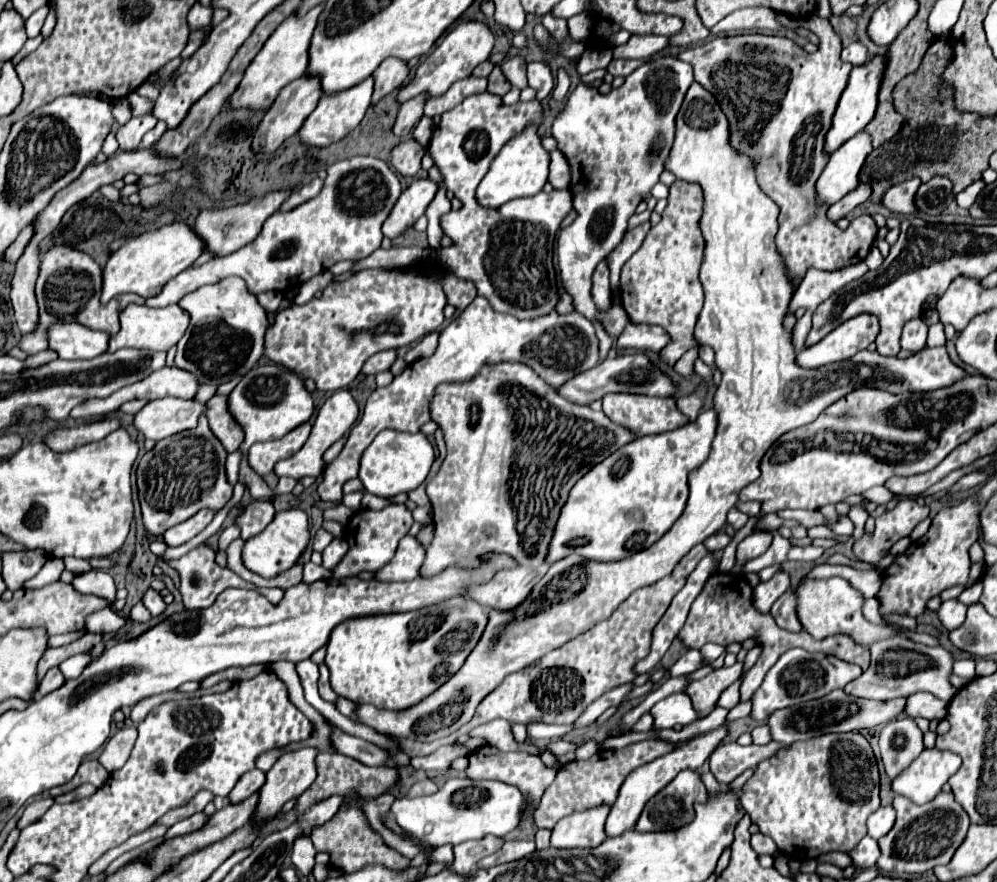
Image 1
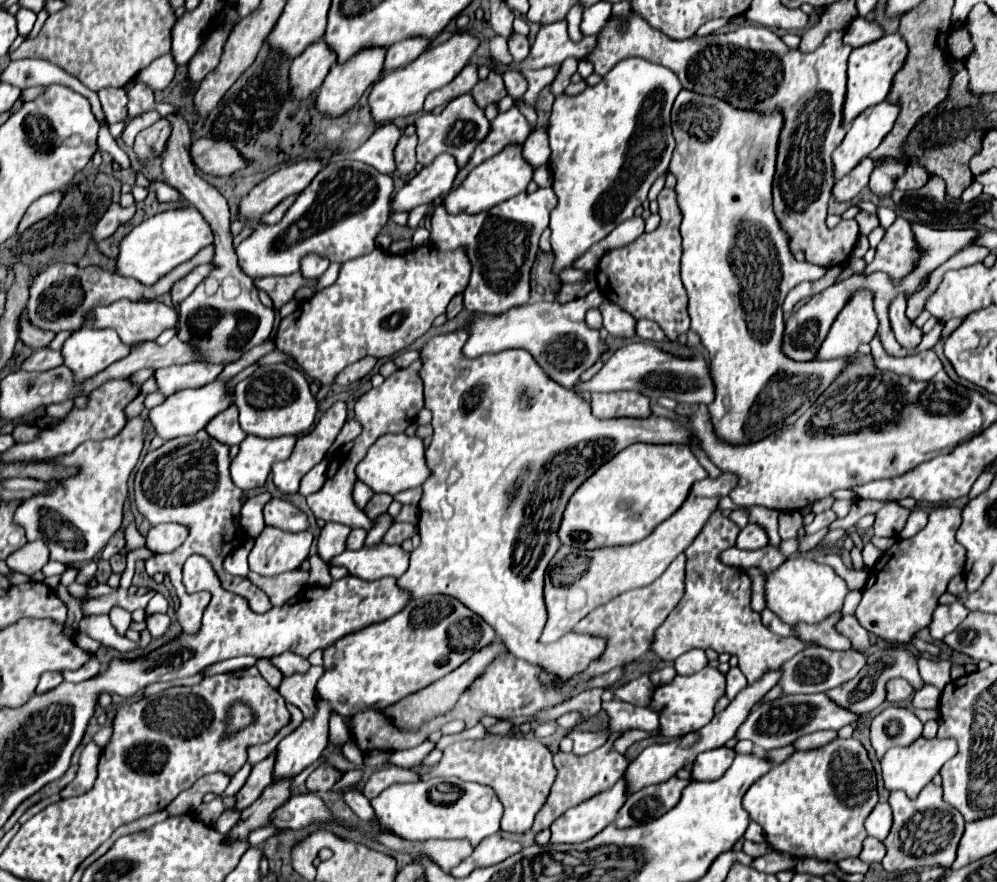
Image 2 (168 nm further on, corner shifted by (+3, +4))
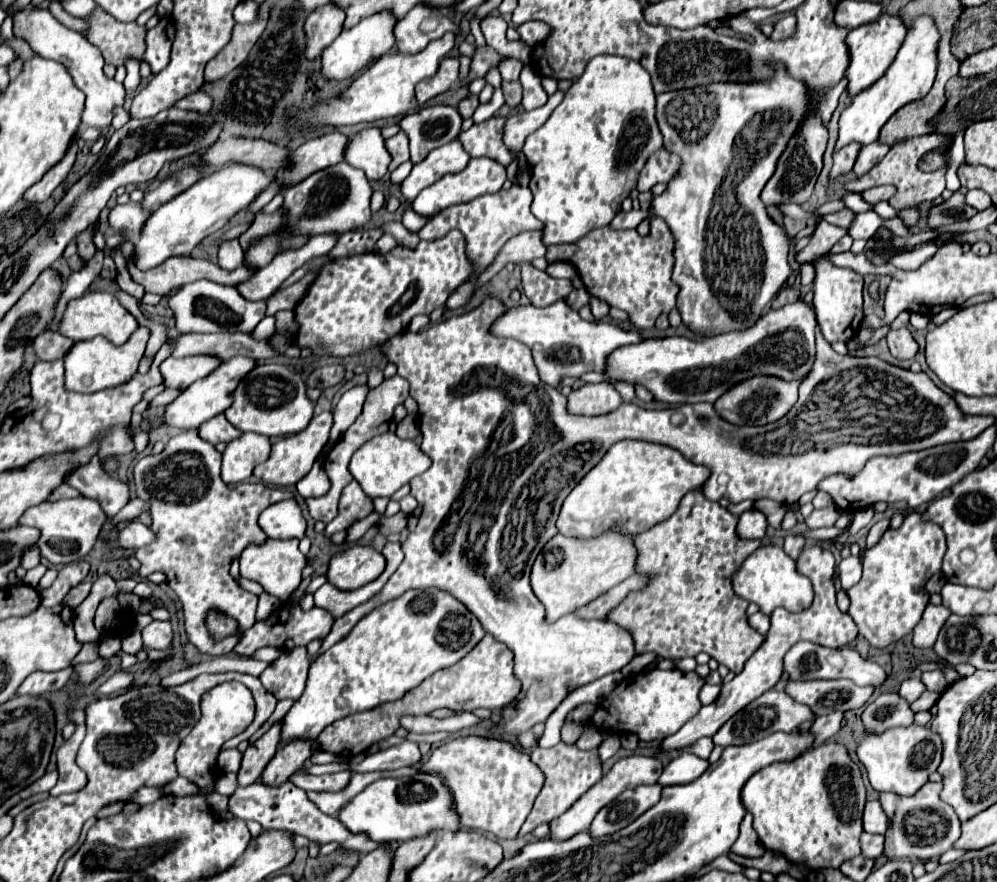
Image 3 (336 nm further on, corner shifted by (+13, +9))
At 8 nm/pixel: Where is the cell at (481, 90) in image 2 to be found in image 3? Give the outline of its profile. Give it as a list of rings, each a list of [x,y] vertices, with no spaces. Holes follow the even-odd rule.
[[[475,95],[463,99],[463,101],[459,103],[459,115],[461,115],[463,119],[469,119],[469,117],[473,115],[473,111],[477,109],[477,105],[479,105],[479,99],[477,99]]]

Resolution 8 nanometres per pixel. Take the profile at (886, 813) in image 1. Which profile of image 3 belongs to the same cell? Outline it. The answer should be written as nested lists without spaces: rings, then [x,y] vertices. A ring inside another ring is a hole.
[[[867,801],[863,813],[863,829],[867,833],[879,833],[879,835],[887,831],[887,815],[879,801]]]

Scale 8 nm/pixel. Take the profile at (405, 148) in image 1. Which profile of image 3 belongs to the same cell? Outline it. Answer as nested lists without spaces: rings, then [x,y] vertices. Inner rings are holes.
[[[399,131],[391,139],[385,139],[385,147],[393,157],[391,165],[389,165],[389,171],[395,171],[401,163],[409,161],[409,139],[407,139],[407,135],[403,131]]]

